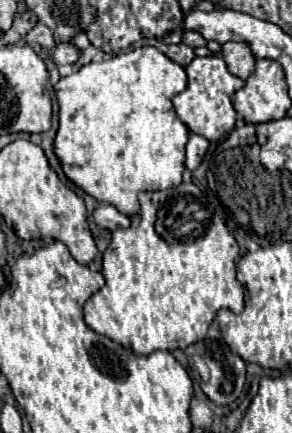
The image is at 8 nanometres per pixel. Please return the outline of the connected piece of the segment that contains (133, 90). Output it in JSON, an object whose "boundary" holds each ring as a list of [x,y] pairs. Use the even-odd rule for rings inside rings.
{"boundary":[[[141,47],[133,49],[131,53],[114,55],[113,59],[91,61],[79,71],[59,79],[55,85],[55,95],[59,101],[55,153],[65,175],[97,201],[111,201],[111,205],[115,205],[121,213],[127,213],[127,217],[137,213],[137,195],[141,191],[161,191],[181,185],[189,129],[177,117],[171,97],[181,93],[185,87],[185,69],[155,47]]]}

